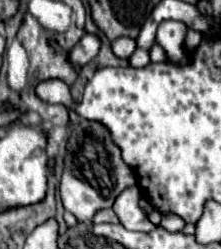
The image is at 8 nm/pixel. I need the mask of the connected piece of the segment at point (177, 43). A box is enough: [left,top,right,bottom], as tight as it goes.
[157,21,189,65]

